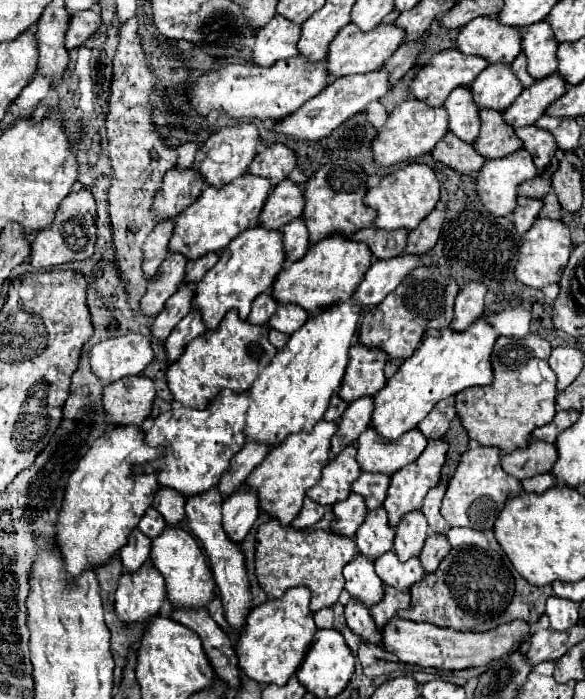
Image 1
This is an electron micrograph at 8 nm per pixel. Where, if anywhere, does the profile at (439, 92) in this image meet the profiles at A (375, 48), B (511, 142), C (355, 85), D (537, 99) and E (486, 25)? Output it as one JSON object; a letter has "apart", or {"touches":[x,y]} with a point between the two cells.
{"A":"apart","B":"apart","C":"apart","D":"apart","E":{"touches":[472,54]}}

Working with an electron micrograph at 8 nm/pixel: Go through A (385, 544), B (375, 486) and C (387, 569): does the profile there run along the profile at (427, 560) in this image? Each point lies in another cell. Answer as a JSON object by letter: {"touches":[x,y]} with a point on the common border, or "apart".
{"A":"apart","B":"apart","C":{"touches":[421,565]}}

